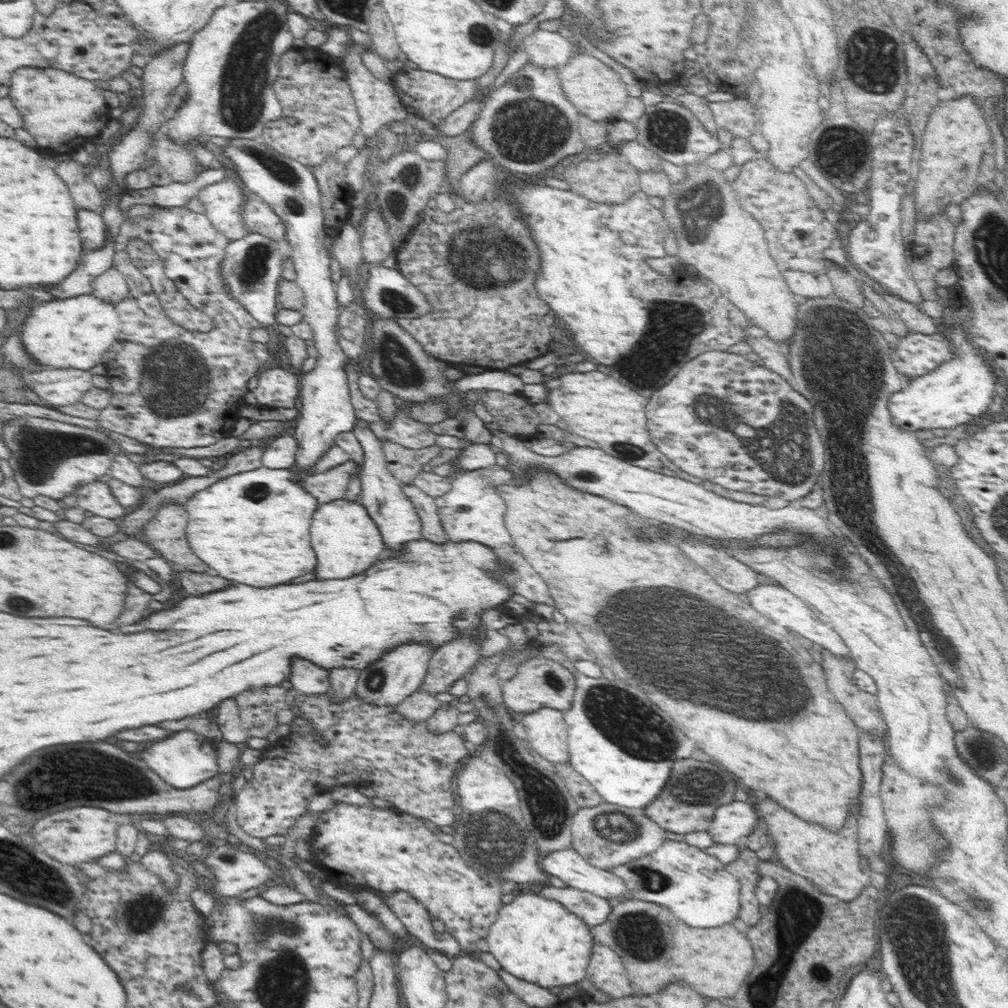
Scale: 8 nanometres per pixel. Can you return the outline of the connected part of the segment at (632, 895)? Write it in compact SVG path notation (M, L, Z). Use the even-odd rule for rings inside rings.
M665 840L661 847L650 856L638 859L642 868L650 868L652 872L660 872L668 882L660 890L652 890L652 874L642 872L640 868L632 866L616 866L611 873L618 876L626 884L627 894L623 898L654 902L660 906L670 908L682 922L694 928L714 928L732 924L740 912L740 884L738 878L733 876L726 865L714 858L706 851L690 846L687 842L674 842ZM676 880L680 884L676 884Z

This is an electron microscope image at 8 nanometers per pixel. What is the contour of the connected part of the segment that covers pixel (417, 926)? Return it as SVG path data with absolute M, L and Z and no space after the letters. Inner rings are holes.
M377 892L375 894L394 912L398 920L406 927L409 935L420 939L423 947L428 951L436 950L451 956L462 953L459 942L450 933L435 933L432 927L433 918L428 914L428 910L408 892L396 892L396 894Z

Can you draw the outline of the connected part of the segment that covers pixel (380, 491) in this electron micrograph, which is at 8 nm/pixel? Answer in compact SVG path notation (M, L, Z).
M362 419L357 420L352 432L356 435L364 450L364 462L360 468L359 502L366 507L369 516L373 518L373 522L381 532L384 543L390 549L390 554L398 552L402 544L411 540L418 540L418 538L422 539L422 524L417 510L411 500L404 494L400 482L388 470L383 441L370 430L370 427Z

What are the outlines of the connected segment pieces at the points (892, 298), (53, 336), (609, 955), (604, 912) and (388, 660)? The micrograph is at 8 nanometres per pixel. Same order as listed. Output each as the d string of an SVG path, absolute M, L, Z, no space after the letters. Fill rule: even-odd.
M889 293L885 299L889 306L894 309L903 320L910 331L923 335L933 335L937 333L939 324L924 311L916 307L914 303L905 301L894 294Z
M88 293L72 298L48 301L32 308L22 328L26 351L44 368L90 370L102 363L106 350L112 348L112 328L117 330L118 313L111 302Z
M596 939L593 940L595 942L592 945L588 968L588 980L591 985L610 995L612 999L634 995L634 989L619 955L608 946L598 943Z
M548 886L538 894L562 904L567 910L582 919L590 929L606 923L606 918L612 912L612 906L608 904L607 899L573 887L552 888L552 886Z
M412 646L396 648L390 654L382 656L382 660L374 662L374 666L370 666L364 672L360 672L355 688L355 696L368 704L398 707L402 700L408 698L410 694L420 688L426 676L430 658L432 658L432 650L430 648L414 646L412 654L410 654L410 650L412 650Z

